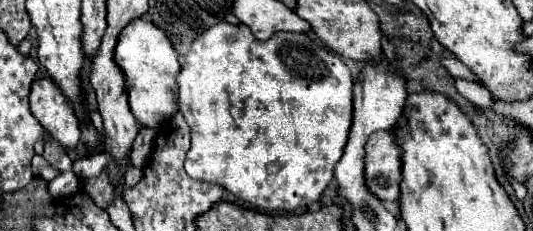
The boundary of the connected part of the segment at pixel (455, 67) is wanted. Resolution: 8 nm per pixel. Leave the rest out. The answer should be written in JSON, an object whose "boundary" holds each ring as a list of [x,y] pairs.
{"boundary":[[[444,57],[444,59],[442,59],[442,65],[444,65],[454,77],[464,77],[464,79],[476,81],[476,77],[472,75],[472,71],[468,71],[456,57]]]}

